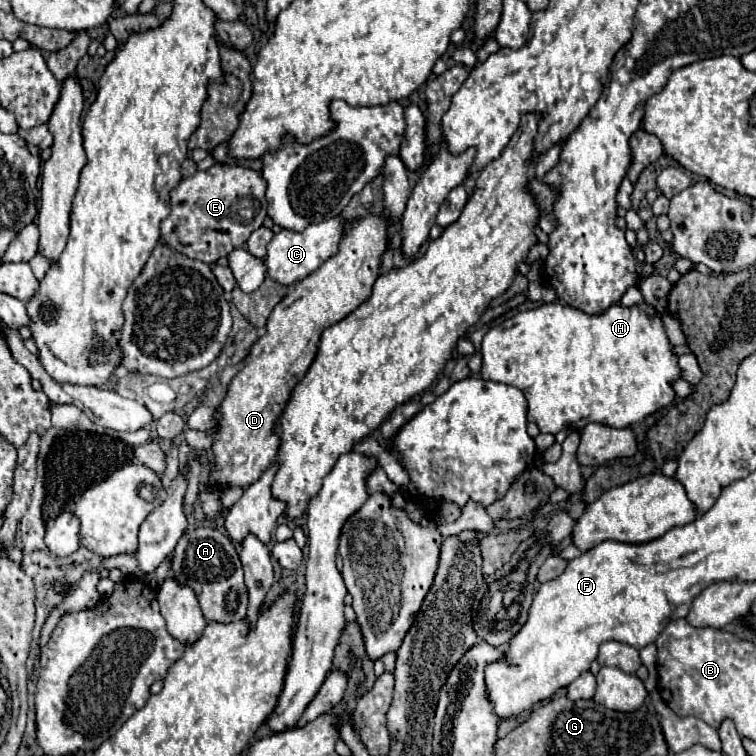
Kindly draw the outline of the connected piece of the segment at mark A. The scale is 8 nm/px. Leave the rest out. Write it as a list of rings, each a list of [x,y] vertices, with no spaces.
[[[199,525],[195,531],[183,535],[181,541],[177,543],[177,549],[173,551],[171,571],[177,581],[193,587],[207,621],[231,623],[247,615],[249,597],[243,581],[243,567],[239,561],[239,553],[235,543],[219,529]]]

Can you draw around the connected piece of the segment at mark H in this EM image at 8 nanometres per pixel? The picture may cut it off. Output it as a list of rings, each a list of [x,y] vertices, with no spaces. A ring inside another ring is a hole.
[[[557,301],[553,303],[543,303],[535,309],[527,309],[527,311],[521,311],[517,315],[513,315],[511,319],[507,319],[505,323],[493,327],[487,331],[487,335],[483,337],[483,347],[481,347],[481,355],[483,355],[483,371],[481,371],[481,377],[483,379],[491,379],[491,381],[499,381],[499,383],[505,383],[505,385],[513,385],[517,389],[523,391],[527,403],[529,403],[529,411],[527,411],[527,419],[529,421],[535,421],[541,429],[541,433],[559,433],[567,427],[581,427],[583,423],[609,423],[611,427],[629,427],[631,423],[637,423],[637,421],[643,421],[647,415],[667,407],[673,399],[675,399],[675,389],[673,389],[673,383],[677,379],[681,379],[681,367],[679,367],[679,355],[673,351],[673,345],[669,343],[669,337],[665,333],[665,327],[663,327],[663,321],[655,309],[655,305],[651,305],[651,311],[647,307],[639,307],[639,305],[633,305],[633,307],[623,307],[623,305],[611,305],[605,313],[599,313],[599,315],[587,315],[585,311],[577,309],[577,307],[571,307],[571,305],[561,305]]]

